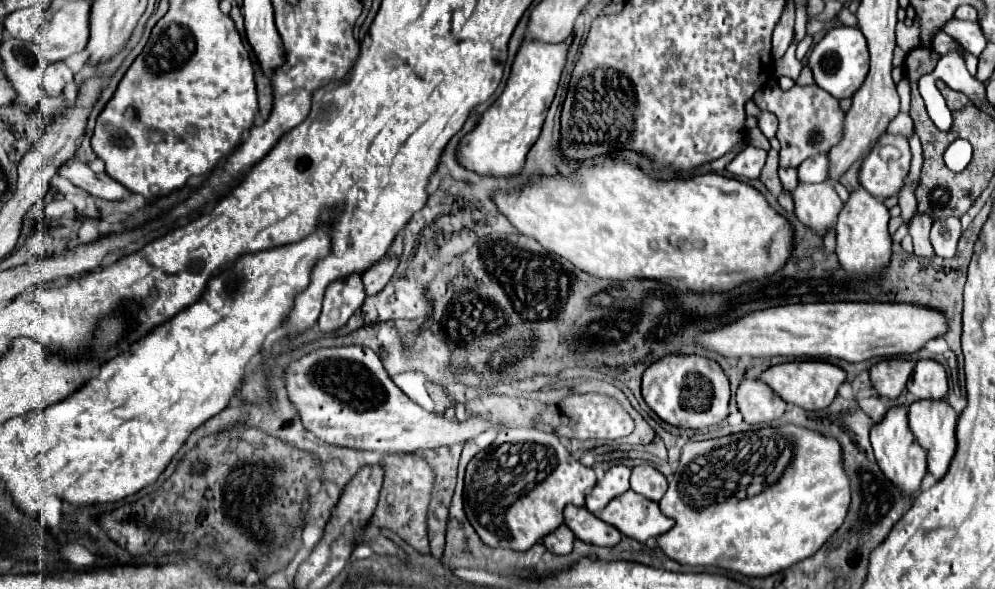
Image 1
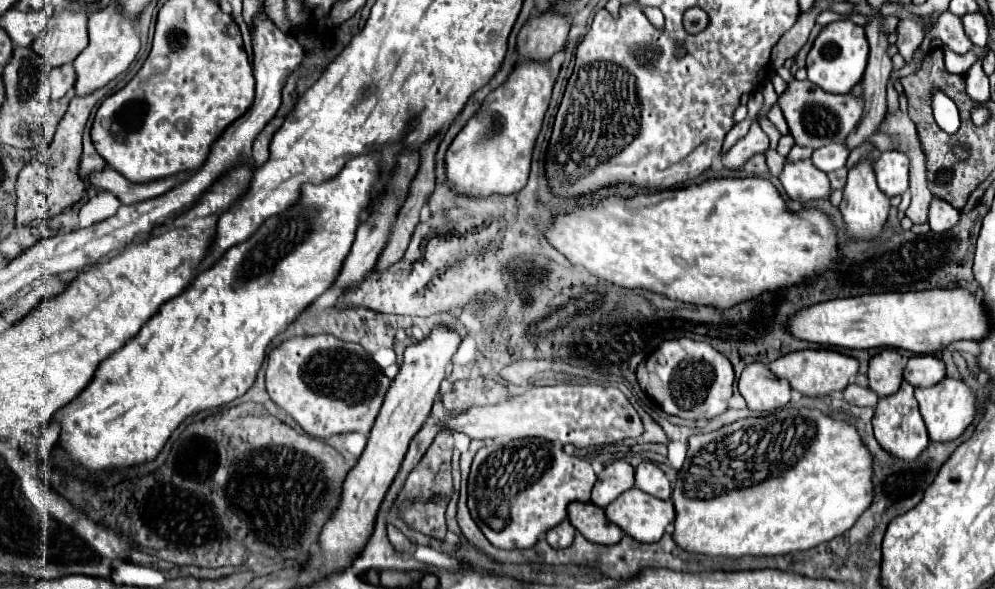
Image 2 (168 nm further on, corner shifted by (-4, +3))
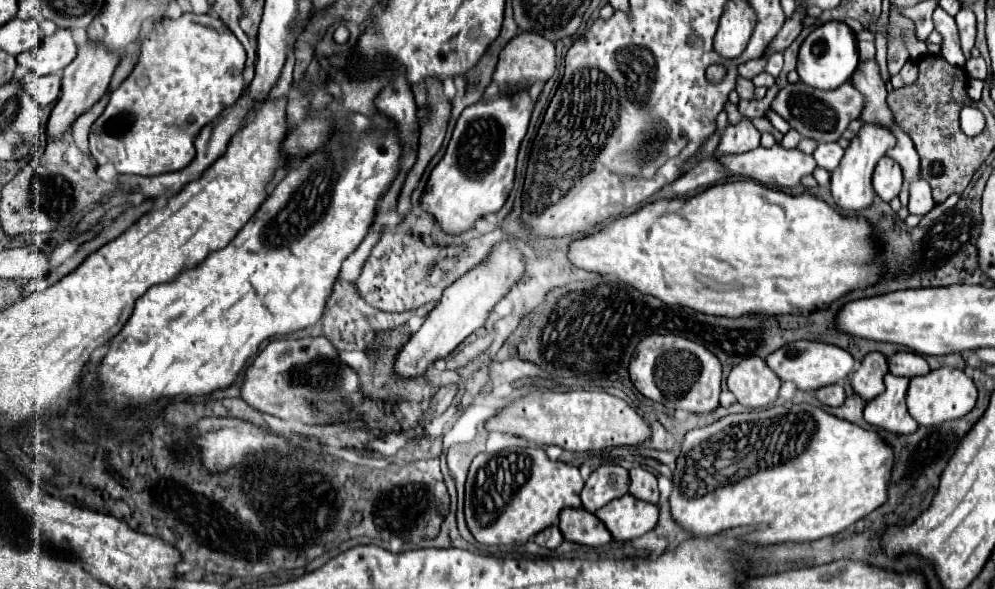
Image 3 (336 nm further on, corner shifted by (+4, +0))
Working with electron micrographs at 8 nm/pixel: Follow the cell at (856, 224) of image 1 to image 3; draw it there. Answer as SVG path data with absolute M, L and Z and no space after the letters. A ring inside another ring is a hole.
M863 124L859 134L851 140L849 148L845 150L841 166L837 166L837 170L833 170L833 174L831 174L831 194L839 208L843 208L847 212L859 212L873 204L873 198L875 198L875 192L871 186L873 168L879 162L879 158L885 156L885 152L893 146L895 146L893 134L889 134L885 130L877 130L875 126Z

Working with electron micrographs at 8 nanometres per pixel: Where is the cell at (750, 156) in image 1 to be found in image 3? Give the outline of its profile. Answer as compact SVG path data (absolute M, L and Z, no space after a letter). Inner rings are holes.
M743 120L737 126L727 126L727 130L721 134L721 142L715 150L715 158L727 156L727 154L749 152L759 146L759 138L761 134L749 120Z

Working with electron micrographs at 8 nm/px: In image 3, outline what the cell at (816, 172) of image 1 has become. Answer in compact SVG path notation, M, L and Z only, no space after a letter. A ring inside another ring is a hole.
M831 142L829 144L819 144L817 150L813 152L813 158L815 158L819 168L825 168L825 170L833 172L839 166L841 158L843 158L843 148L837 142L833 142L833 144Z

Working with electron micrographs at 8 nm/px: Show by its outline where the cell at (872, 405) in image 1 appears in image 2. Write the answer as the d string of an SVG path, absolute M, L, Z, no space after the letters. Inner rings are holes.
M851 383L849 387L845 387L843 391L843 399L849 403L849 405L859 405L859 407L875 407L879 397L867 389L867 387L859 387L855 383Z

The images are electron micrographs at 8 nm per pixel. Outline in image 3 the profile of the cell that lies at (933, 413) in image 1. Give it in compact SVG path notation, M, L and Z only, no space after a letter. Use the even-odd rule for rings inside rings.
M951 366L931 370L927 376L921 378L913 378L907 390L907 408L919 426L939 426L943 422L963 418L967 412L973 410L975 400L977 400L977 388L973 380L965 372Z

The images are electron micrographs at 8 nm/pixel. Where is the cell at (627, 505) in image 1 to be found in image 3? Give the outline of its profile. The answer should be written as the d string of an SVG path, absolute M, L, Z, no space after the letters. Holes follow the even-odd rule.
M625 494L609 502L605 508L597 510L595 516L601 518L601 522L607 526L615 540L625 542L641 538L657 526L659 506Z

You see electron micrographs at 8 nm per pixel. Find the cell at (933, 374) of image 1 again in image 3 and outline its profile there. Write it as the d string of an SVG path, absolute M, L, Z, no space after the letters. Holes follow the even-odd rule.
M897 352L889 360L889 372L895 376L915 378L915 376L929 374L929 364L925 362L923 356L915 354L915 352Z

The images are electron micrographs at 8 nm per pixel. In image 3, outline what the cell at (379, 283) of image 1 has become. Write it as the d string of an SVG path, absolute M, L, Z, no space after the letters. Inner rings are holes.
M421 82L421 86L413 86L413 94L415 94L415 104L419 110L427 110L427 116L421 120L421 138L419 138L419 154L417 154L417 162L413 166L413 170L409 172L409 178L405 180L405 186L401 190L401 198L397 204L397 214L399 214L399 222L403 222L403 218L409 214L411 210L411 192L415 190L417 182L421 180L429 160L435 156L435 152L441 148L441 142L445 138L445 130L447 130L447 120L449 120L449 112L451 112L451 102L445 98L443 94L443 86L441 82Z

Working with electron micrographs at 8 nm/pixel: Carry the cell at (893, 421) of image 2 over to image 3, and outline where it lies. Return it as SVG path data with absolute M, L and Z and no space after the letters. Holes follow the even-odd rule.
M893 374L885 376L885 392L865 406L865 420L875 428L885 428L893 434L913 434L919 426L913 422L905 406L905 390L909 380Z

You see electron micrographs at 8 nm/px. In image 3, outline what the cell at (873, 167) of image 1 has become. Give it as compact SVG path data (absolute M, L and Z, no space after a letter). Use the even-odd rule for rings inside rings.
M883 156L877 162L875 172L873 172L873 188L875 188L877 196L883 198L885 202L891 202L899 194L901 182L903 182L901 166L895 160Z

